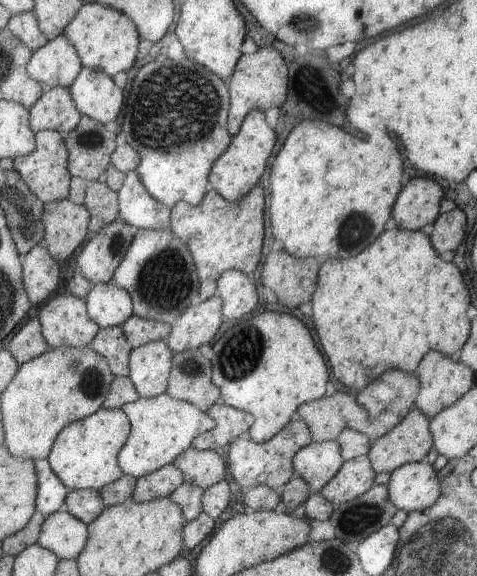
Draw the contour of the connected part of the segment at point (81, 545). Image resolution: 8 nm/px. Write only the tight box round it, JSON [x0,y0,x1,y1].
[36,509,87,560]

